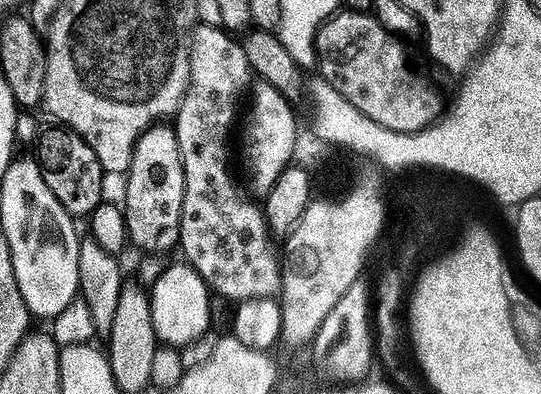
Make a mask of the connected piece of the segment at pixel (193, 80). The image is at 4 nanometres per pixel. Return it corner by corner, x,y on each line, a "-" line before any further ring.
201,24
196,32
192,35
192,66
190,67
190,83
188,90
184,96
184,102
180,105
180,111
174,118
174,130
178,141
178,147
181,151
182,163
185,167
185,201
182,203
182,217
181,217
181,231
179,248
184,249
183,260
187,264
194,266
198,271
198,275
202,275
202,279
208,284
209,290
217,298
225,297
228,301
233,303
241,303
243,301
258,300
260,298
279,298
282,293
282,257
276,249
272,246
272,237
270,234
270,226
268,218
265,217
265,210
255,205
252,201
247,201
244,198
244,193
240,190
240,185
236,182
236,177
231,173
232,169
232,132
237,132
238,123
236,127
236,120
238,122
242,117
242,109
240,113
240,104
245,104
246,98
249,96
250,90
254,85
254,70
250,59
246,55
243,44
231,32
225,31
223,28
215,25

